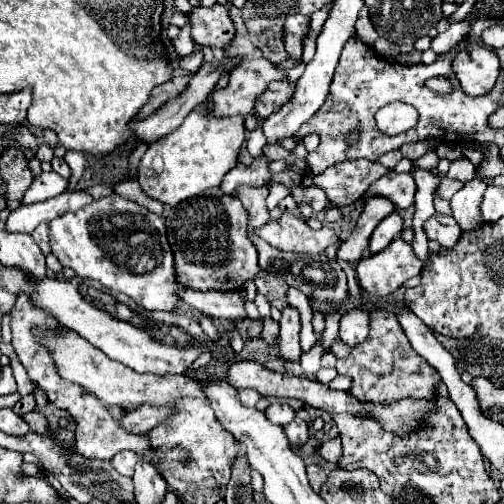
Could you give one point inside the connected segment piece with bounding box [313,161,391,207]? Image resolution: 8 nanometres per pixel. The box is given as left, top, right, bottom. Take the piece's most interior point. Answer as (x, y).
(344, 183)

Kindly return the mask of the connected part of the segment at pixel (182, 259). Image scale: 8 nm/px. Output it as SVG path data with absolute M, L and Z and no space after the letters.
M219 187L173 207L165 217L165 225L175 253L177 277L189 289L241 291L247 283L247 274L253 281L260 271L258 253L247 239L247 211L235 195L225 195Z

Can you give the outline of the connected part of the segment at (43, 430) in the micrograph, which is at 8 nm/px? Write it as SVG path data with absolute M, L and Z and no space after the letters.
M31 411L31 413L23 415L23 419L31 425L31 429L33 429L35 433L39 433L39 435L51 435L51 433L49 433L49 427L47 427L47 421L45 421L45 417L43 417L41 413Z

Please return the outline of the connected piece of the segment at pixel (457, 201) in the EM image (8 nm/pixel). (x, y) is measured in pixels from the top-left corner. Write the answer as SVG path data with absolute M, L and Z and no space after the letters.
M475 179L463 185L461 191L457 191L451 197L451 209L453 209L453 217L459 221L459 225L463 225L465 231L479 227L483 221L477 221L481 217L481 197L485 191L485 183Z

